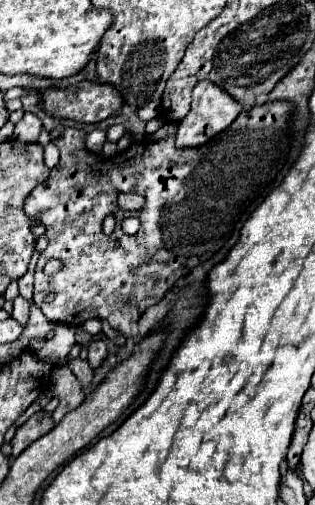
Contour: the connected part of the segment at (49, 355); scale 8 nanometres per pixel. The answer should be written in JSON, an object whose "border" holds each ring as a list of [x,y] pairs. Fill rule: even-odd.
{"border":[[[55,324],[53,332],[53,338],[49,338],[45,346],[37,350],[37,356],[49,362],[61,362],[75,344],[75,328],[67,324]]]}

